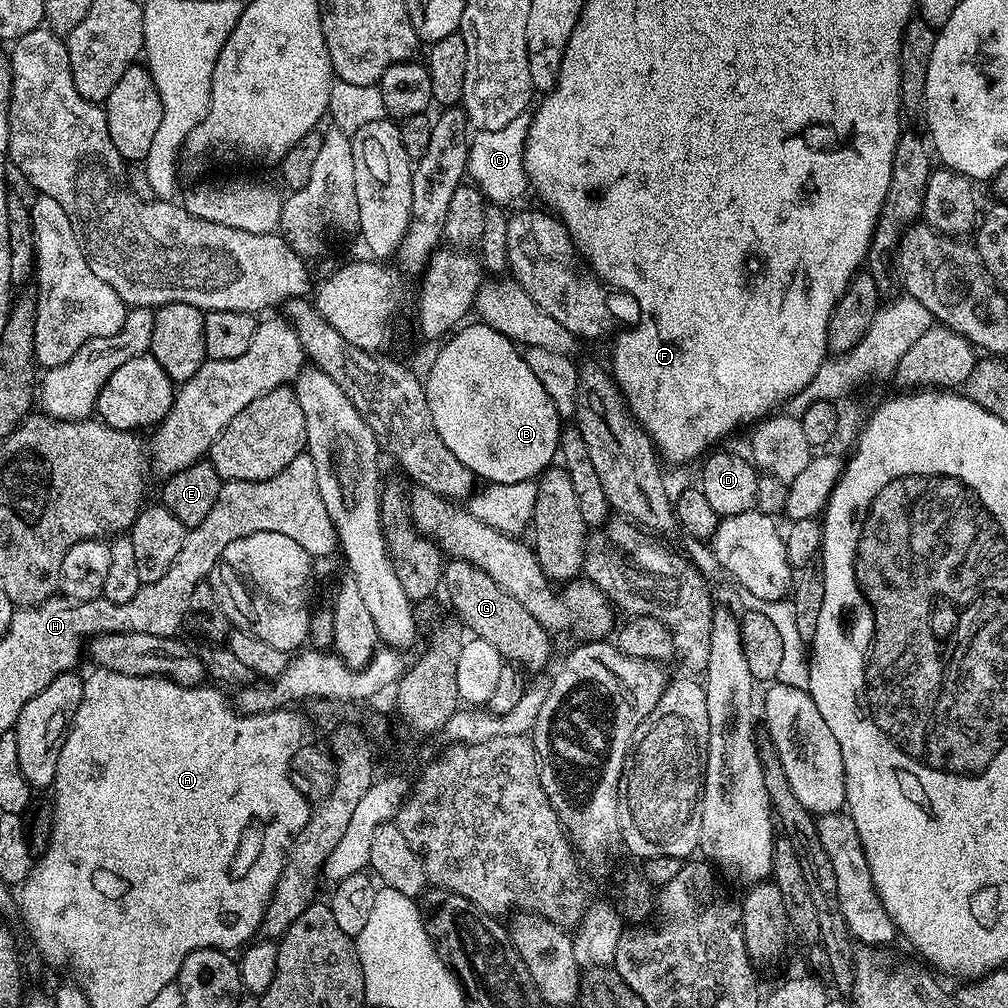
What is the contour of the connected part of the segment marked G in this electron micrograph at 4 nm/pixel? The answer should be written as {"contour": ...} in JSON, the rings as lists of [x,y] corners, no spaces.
{"contour":[[[449,559],[444,565],[442,592],[448,595],[450,608],[452,603],[453,610],[460,615],[459,623],[464,623],[475,639],[490,642],[505,661],[520,665],[528,674],[540,672],[547,666],[553,640],[548,629],[541,626],[522,602],[506,594],[486,570],[476,568],[466,560]]]}

